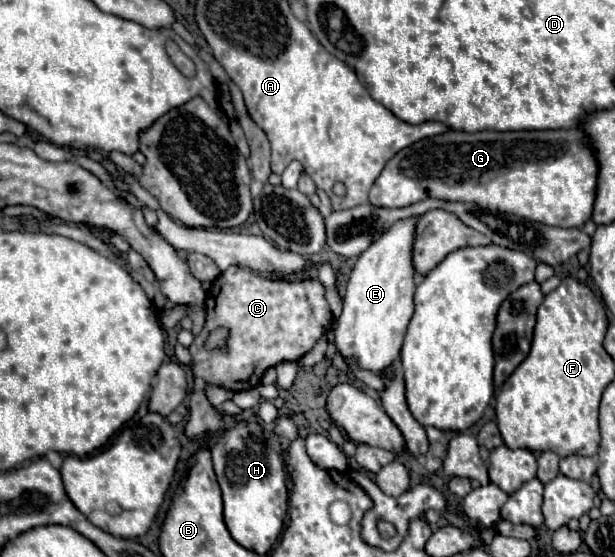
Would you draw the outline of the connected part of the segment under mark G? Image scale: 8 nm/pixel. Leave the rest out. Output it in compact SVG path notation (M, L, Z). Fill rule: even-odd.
M579 128L447 132L397 152L375 180L369 202L383 208L403 208L425 198L461 200L547 226L581 228L591 218L595 186L597 162Z

